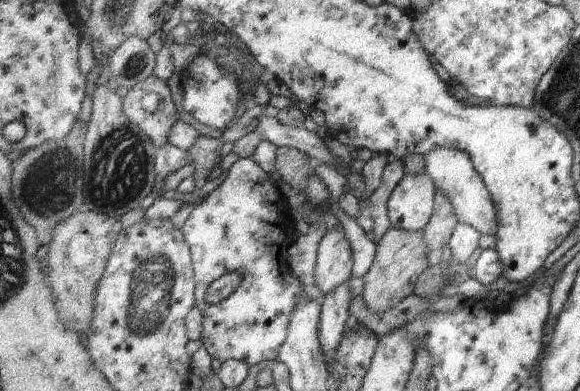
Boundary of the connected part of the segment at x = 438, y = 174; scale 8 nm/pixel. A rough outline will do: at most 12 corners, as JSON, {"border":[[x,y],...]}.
{"border":[[450,146],[424,156],[457,222],[494,235],[495,205],[471,158]]}

